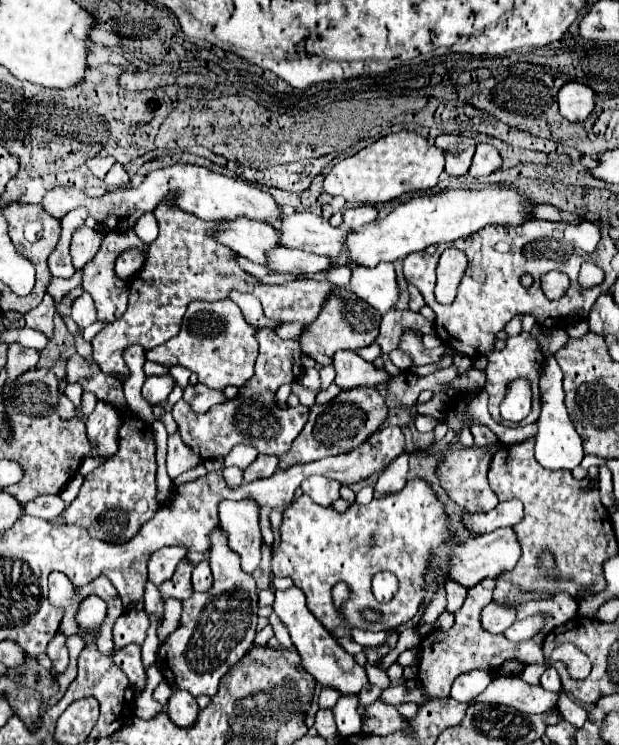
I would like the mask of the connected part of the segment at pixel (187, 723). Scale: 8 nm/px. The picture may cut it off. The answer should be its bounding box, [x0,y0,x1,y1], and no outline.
[166,689,198,727]

